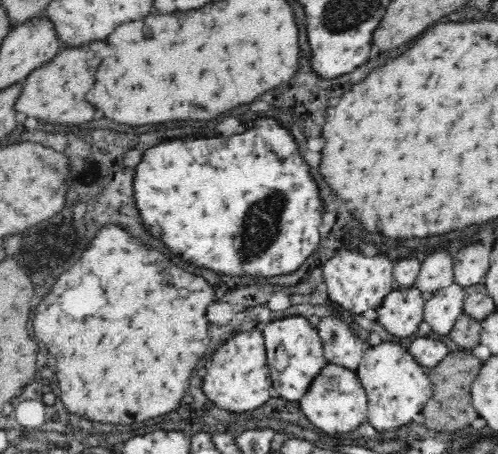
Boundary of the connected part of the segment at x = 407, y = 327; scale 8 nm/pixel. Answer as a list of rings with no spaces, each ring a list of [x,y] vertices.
[[[415,286],[395,287],[378,306],[377,321],[400,338],[408,338],[416,333],[423,320],[426,295]]]

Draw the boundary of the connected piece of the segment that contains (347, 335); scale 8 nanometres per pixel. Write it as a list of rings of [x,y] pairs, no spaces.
[[[322,315],[322,320],[316,326],[323,344],[325,359],[330,364],[340,364],[350,370],[356,370],[360,358],[370,346],[368,340],[360,340],[350,326],[346,324],[346,316]]]

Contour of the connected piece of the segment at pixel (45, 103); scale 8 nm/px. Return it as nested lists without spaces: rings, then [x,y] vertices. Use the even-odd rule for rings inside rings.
[[[104,40],[62,50],[50,64],[36,68],[22,82],[22,92],[15,107],[17,112],[24,112],[26,116],[46,120],[46,122],[56,122],[56,124],[90,122],[96,110],[88,104],[86,94],[94,84],[96,68],[106,56],[110,56],[110,46]],[[50,108],[66,108],[66,110],[50,110]]]

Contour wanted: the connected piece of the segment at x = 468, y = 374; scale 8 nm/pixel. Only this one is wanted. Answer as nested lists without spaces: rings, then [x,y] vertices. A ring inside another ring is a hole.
[[[464,349],[449,352],[446,358],[434,366],[428,374],[432,383],[432,396],[422,408],[424,418],[434,418],[434,424],[448,424],[448,418],[454,418],[456,424],[462,424],[462,418],[458,418],[458,416],[470,408],[470,386],[482,364],[480,359],[474,357],[472,353],[467,353]]]

